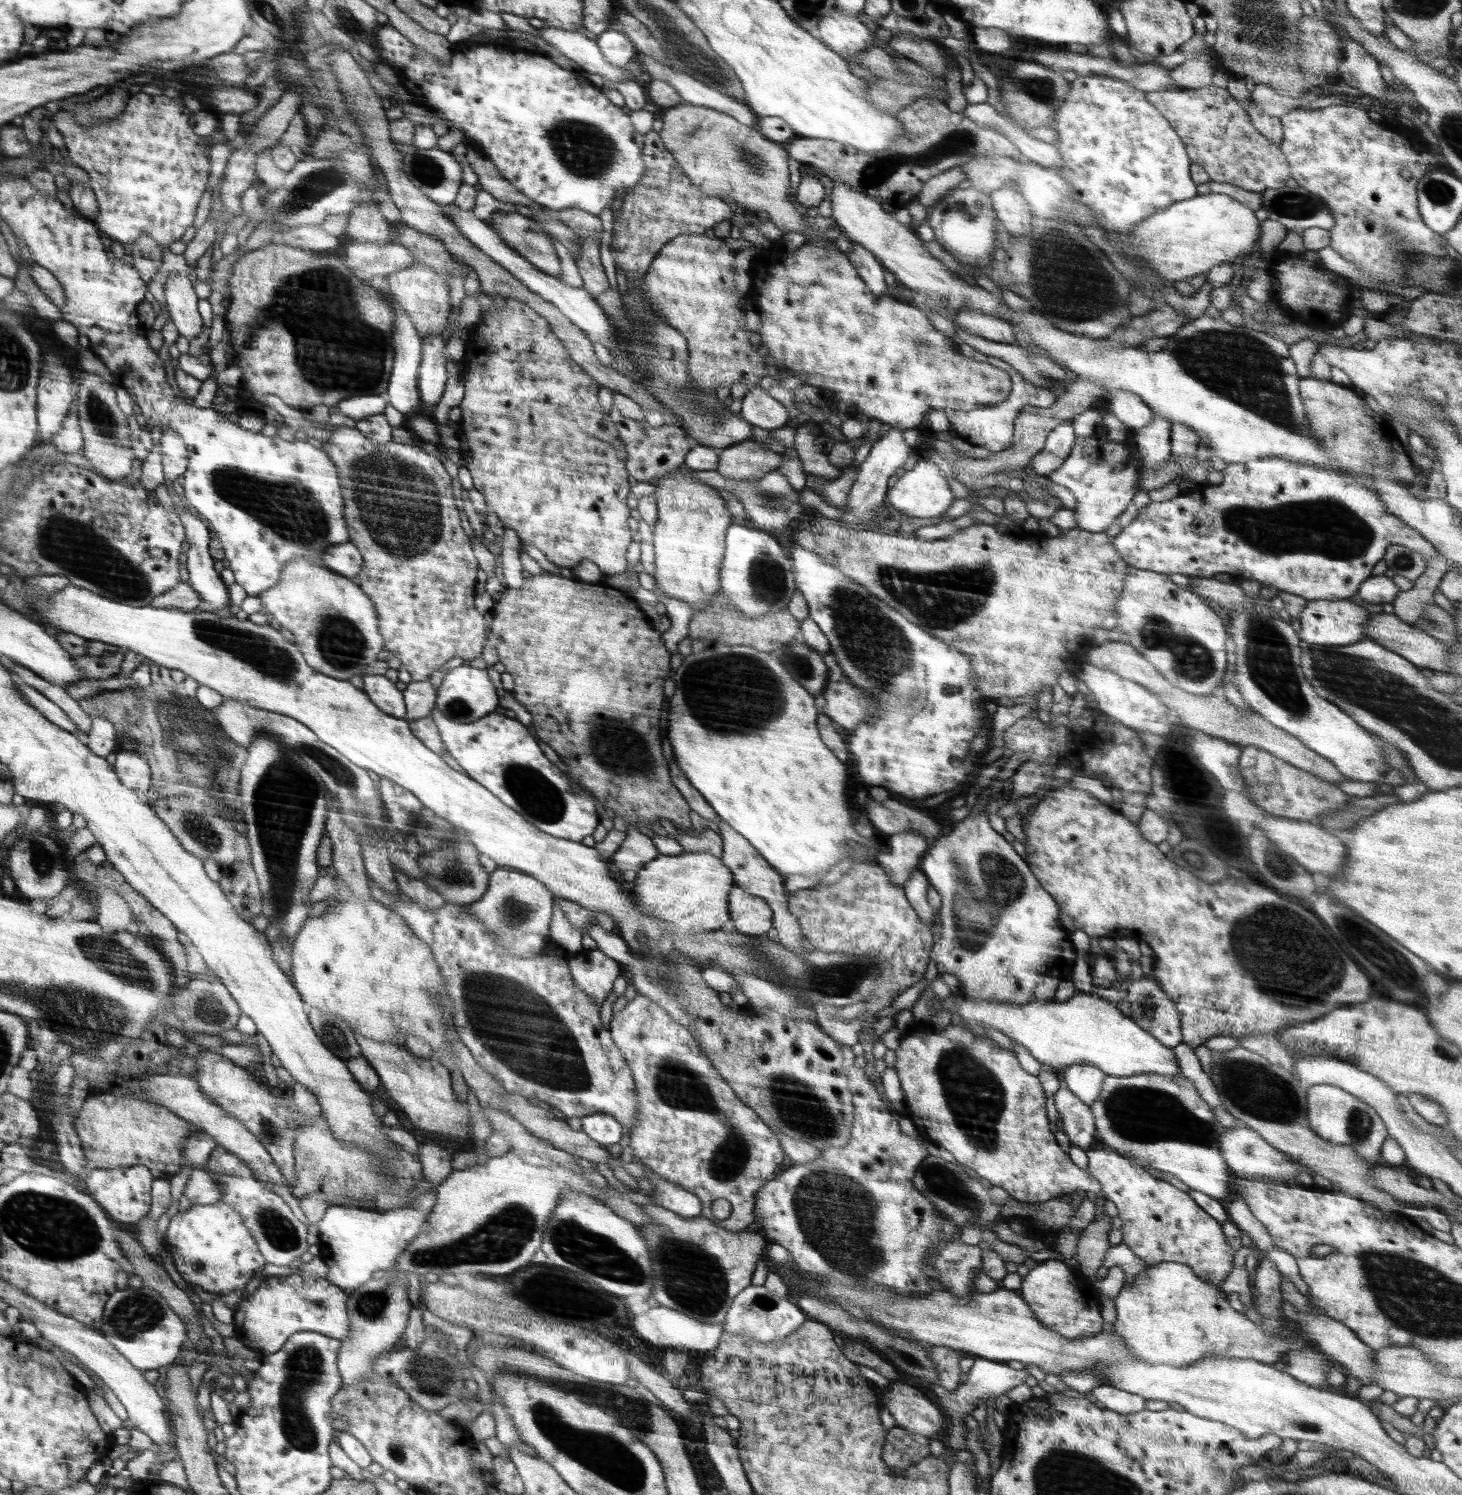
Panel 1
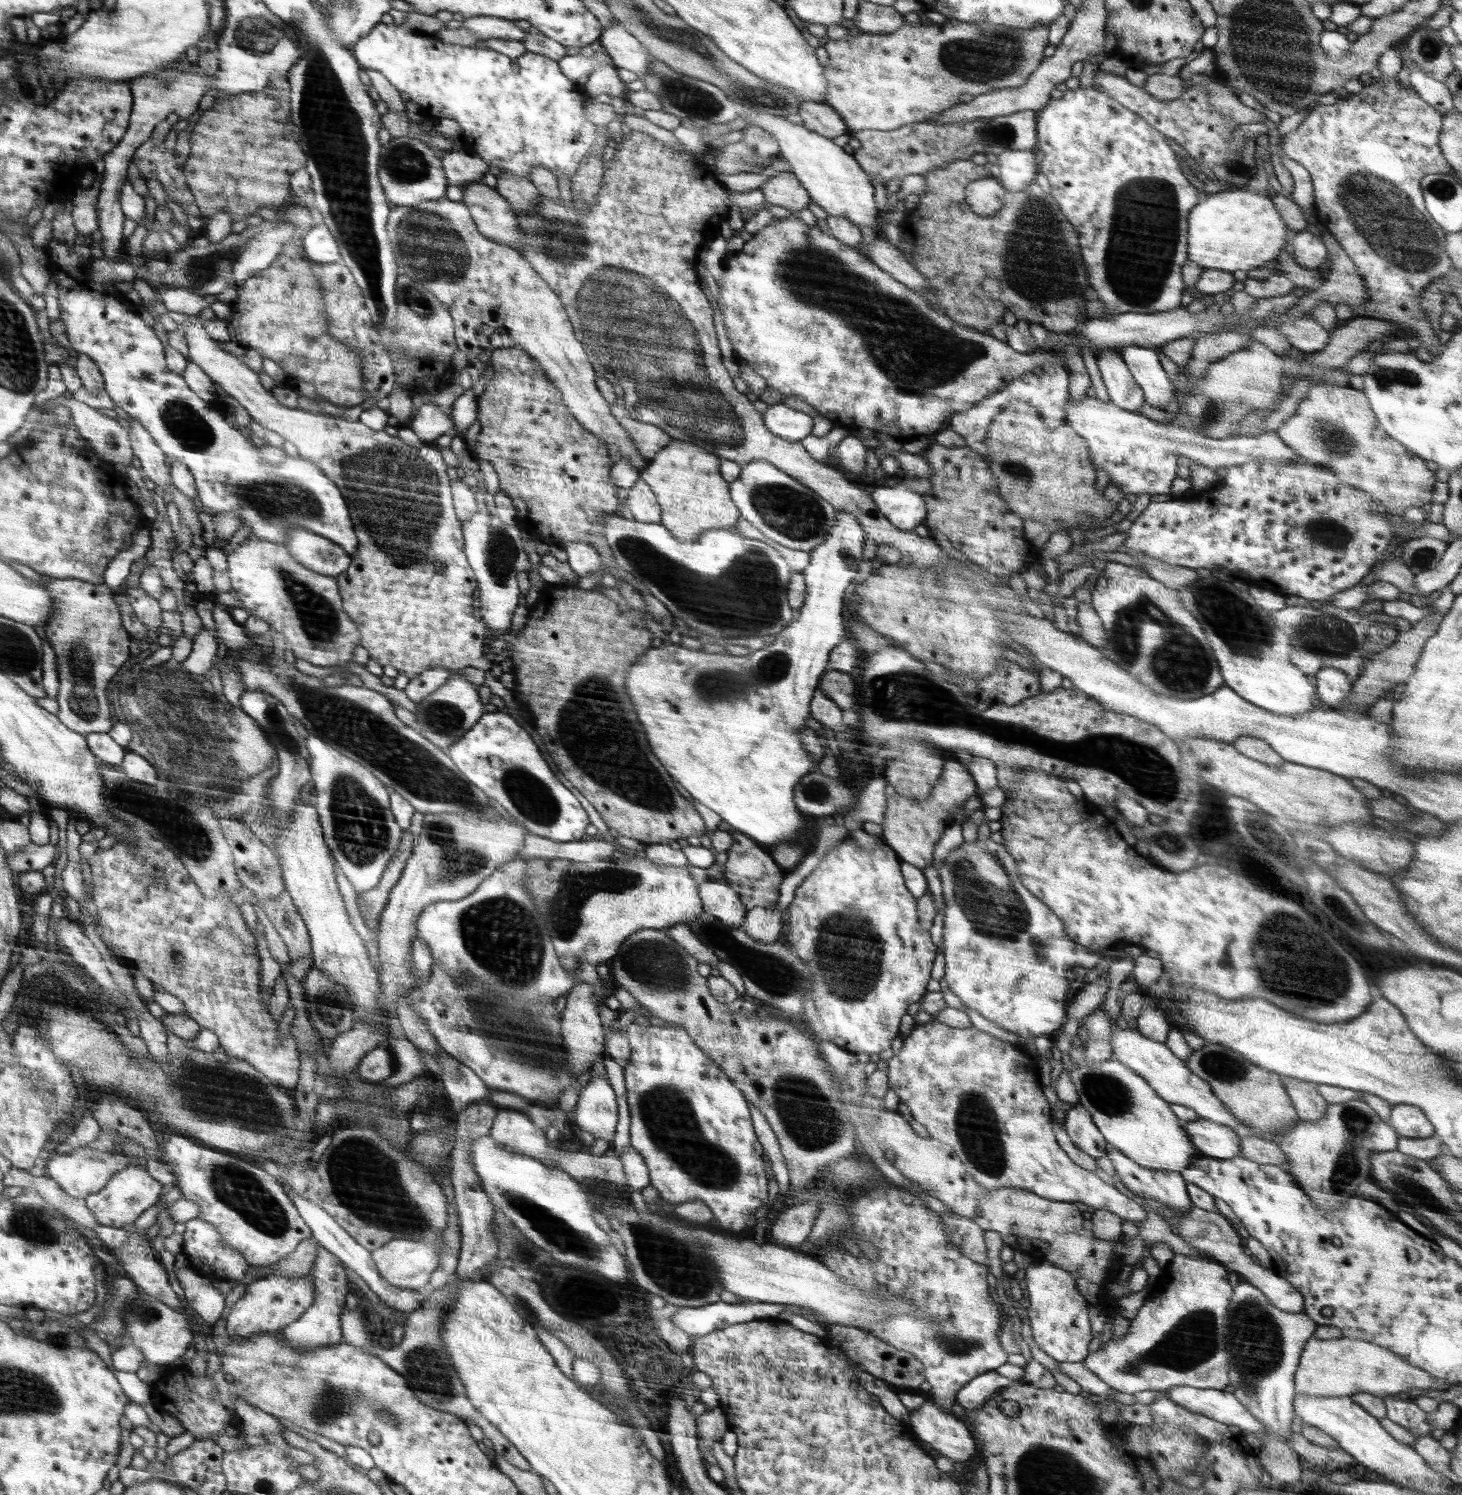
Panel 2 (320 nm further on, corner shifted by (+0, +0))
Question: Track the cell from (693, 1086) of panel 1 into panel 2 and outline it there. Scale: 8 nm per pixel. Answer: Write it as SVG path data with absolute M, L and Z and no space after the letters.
M630 1023L626 1028L626 1038L630 1044L630 1064L623 1066L625 1087L627 1090L627 1103L630 1112L630 1144L635 1151L644 1157L644 1162L649 1170L650 1184L659 1192L660 1198L674 1206L683 1202L700 1200L712 1211L714 1220L718 1220L724 1228L730 1230L744 1230L748 1220L754 1220L754 1212L762 1206L770 1206L768 1201L768 1176L764 1167L762 1145L757 1139L752 1127L752 1118L748 1103L743 1092L733 1083L733 1080L699 1047L694 1039L686 1032L685 1028L672 1026L662 1027L650 1025L640 1027L637 1023Z

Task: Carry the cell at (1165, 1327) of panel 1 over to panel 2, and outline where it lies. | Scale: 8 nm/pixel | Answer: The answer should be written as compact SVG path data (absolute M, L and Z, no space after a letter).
M1175 1254L1170 1262L1172 1282L1154 1300L1145 1300L1138 1314L1130 1320L1128 1332L1122 1337L1111 1338L1104 1347L1081 1363L1098 1376L1109 1388L1133 1395L1142 1391L1164 1391L1178 1386L1200 1389L1229 1389L1228 1359L1230 1352L1226 1344L1225 1323L1228 1319L1229 1302L1233 1287L1228 1283L1228 1271L1220 1262L1204 1257Z

